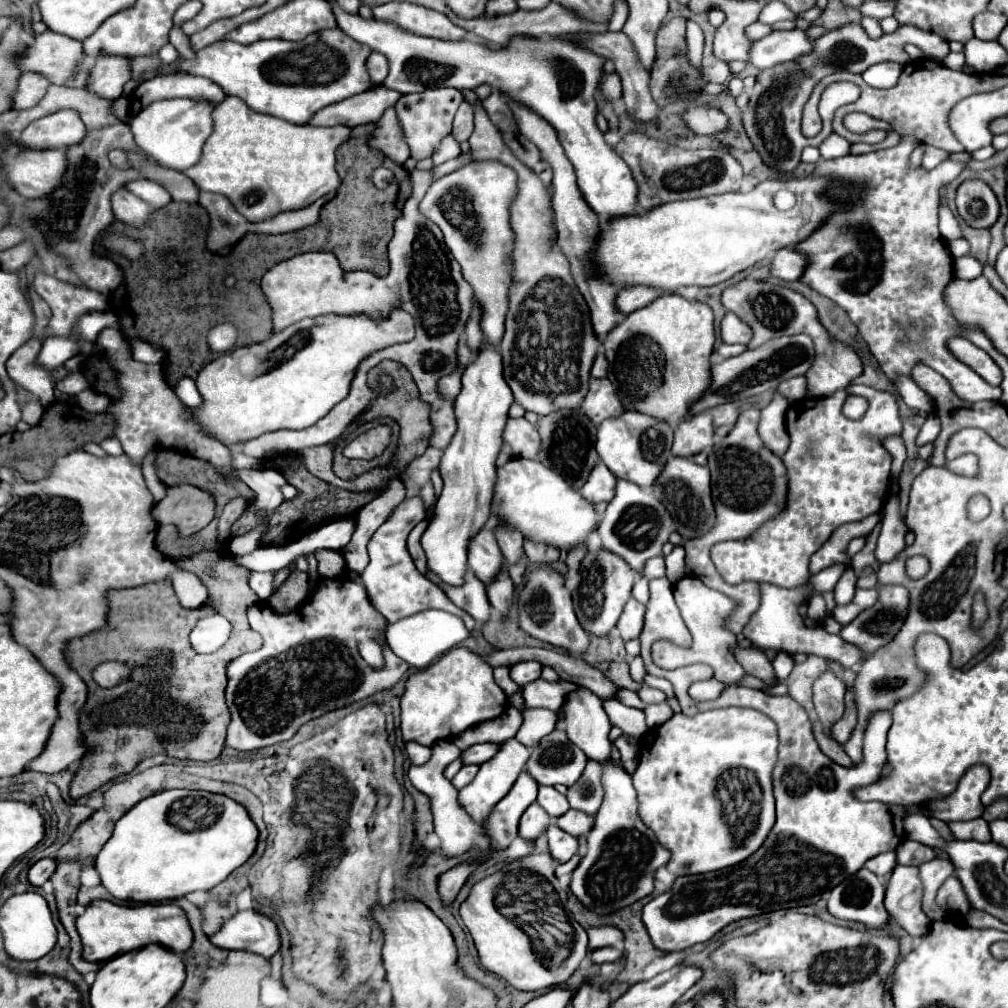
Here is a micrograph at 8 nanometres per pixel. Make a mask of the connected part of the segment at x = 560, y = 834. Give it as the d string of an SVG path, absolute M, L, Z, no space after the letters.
M550 825L550 827L546 829L546 837L548 837L548 845L550 845L550 855L552 855L556 861L560 861L560 863L568 861L568 859L578 851L578 841L576 841L576 837L568 835L566 831L562 831L562 829L556 827L556 825Z

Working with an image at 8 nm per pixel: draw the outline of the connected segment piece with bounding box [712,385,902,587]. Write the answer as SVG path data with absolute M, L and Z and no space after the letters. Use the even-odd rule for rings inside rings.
M850 385L846 391L838 391L830 397L802 399L802 403L790 405L790 409L786 411L786 425L792 441L782 457L788 471L788 495L784 511L758 527L758 531L750 535L750 539L722 541L712 547L712 563L716 565L716 571L722 575L722 579L730 585L738 585L744 581L766 581L778 587L798 587L806 583L806 579L810 577L810 557L830 539L832 531L844 523L860 521L866 515L876 513L884 505L882 497L886 499L892 457L882 443L886 437L902 433L894 395L876 391L866 385ZM846 395L860 395L868 401L868 411L862 419L852 421L842 415L842 403Z

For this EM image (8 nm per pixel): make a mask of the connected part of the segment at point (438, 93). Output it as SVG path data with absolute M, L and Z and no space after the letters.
M432 87L432 89L426 89L422 93L402 95L398 99L394 109L398 115L398 123L402 127L404 139L410 147L412 159L416 159L416 161L430 159L438 151L440 141L452 133L452 121L454 121L454 115L456 115L462 101L464 101L462 93L454 87Z

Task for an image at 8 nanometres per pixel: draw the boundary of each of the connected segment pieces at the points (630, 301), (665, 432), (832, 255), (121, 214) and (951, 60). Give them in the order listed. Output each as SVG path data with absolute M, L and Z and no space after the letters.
M626 287L622 291L618 291L616 295L616 311L626 317L628 313L646 307L650 301L654 301L656 297L660 297L660 291L650 289L650 287Z
M624 411L618 417L610 417L602 421L596 435L596 451L602 463L620 479L628 479L636 485L648 487L660 475L666 459L670 457L672 433L668 421L654 419L650 415L642 415L640 411Z
M902 137L902 139L900 139L900 145L896 145L896 147L892 147L892 149L874 151L874 153L868 153L868 155L846 155L846 157L840 157L840 159L830 159L830 161L820 161L820 163L818 163L818 167L814 169L812 175L820 175L820 177L834 179L834 181L840 181L840 183L850 183L850 185L854 185L856 189L862 189L862 195L860 195L860 199L858 199L856 203L850 203L850 205L844 205L844 207L838 207L836 211L832 211L832 213L826 217L826 221L824 221L806 241L794 245L796 251L802 251L802 255L806 255L806 259L810 259L810 267L806 267L806 273L802 273L802 279L800 279L800 281L806 283L808 287L812 287L814 291L818 291L820 295L832 299L832 301L838 303L842 309L846 309L848 317L850 317L852 323L858 327L860 335L864 337L864 341L868 343L870 351L872 351L874 357L878 359L880 369L882 369L890 379L894 379L898 373L910 375L912 367L918 365L918 363L926 365L926 357L928 357L928 365L930 365L934 371L938 371L942 377L948 379L948 383L952 385L954 393L956 393L960 399L972 401L972 403L974 403L974 401L984 400L998 401L1000 395L1002 395L1002 389L988 385L980 375L976 375L968 365L964 365L964 363L960 363L958 359L954 359L954 357L948 353L948 349L946 349L946 341L956 335L956 329L962 327L962 323L958 323L958 321L952 317L952 313L950 313L950 309L946 307L944 297L942 297L942 291L944 291L946 283L948 283L954 275L952 275L952 259L950 259L948 253L944 251L944 239L942 239L942 235L940 235L940 231L938 231L938 191L940 191L944 185L948 185L952 179L956 179L958 173L960 173L964 167L962 167L962 165L938 165L938 167L932 169L932 171L924 171L922 167L910 169L910 167L908 167L908 157L910 157L910 153L916 149L916 145L918 145L918 143L916 143L912 137Z
M120 187L116 193L112 193L110 197L112 203L112 211L114 217L118 221L130 223L134 227L142 227L144 221L150 217L150 213L154 211L148 203L144 203L142 199L138 199L134 193L126 191L124 187Z
M950 52L950 55L944 57L942 63L944 63L946 67L950 67L950 69L960 69L960 67L965 64L964 52Z

